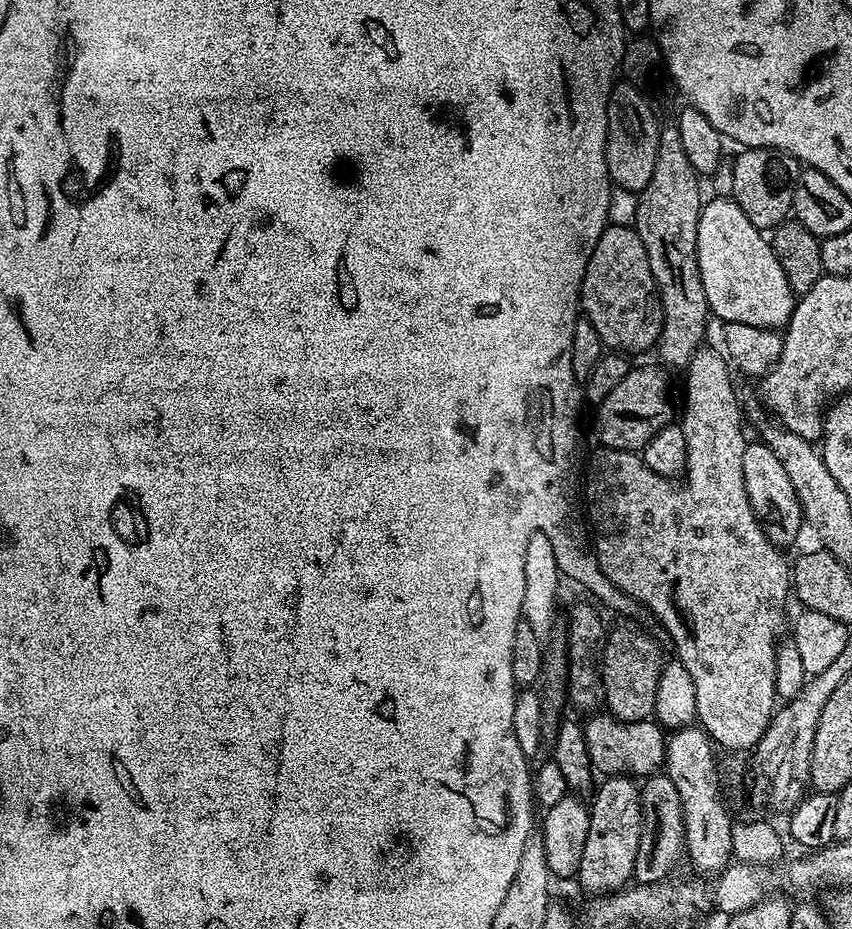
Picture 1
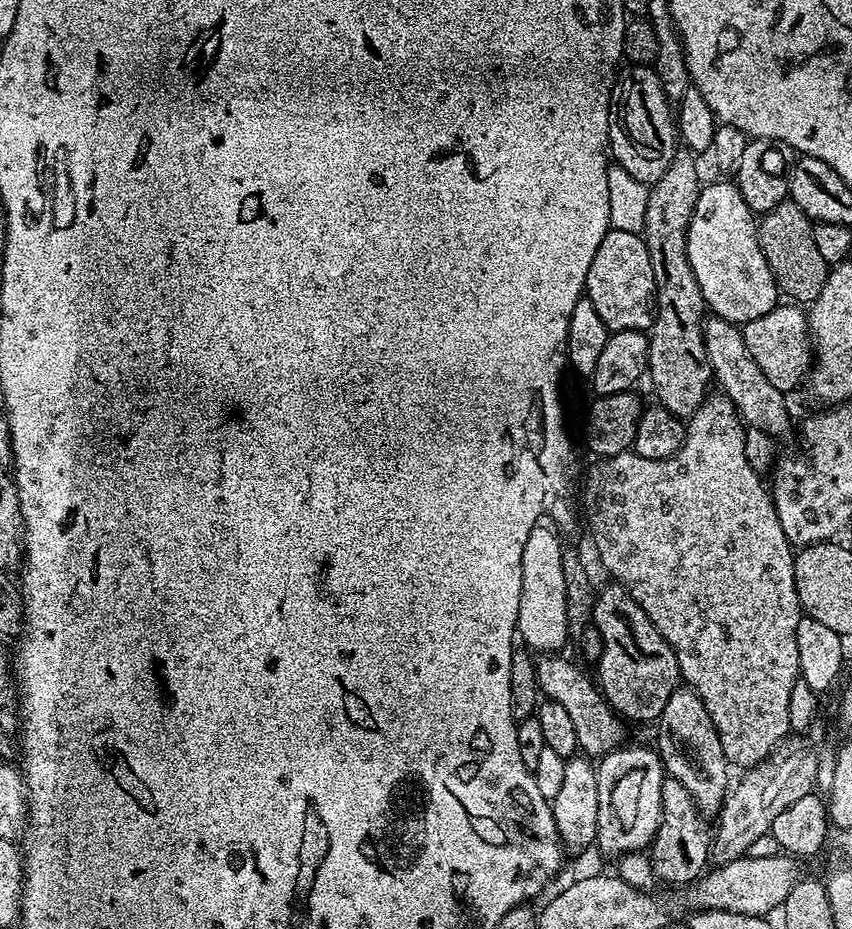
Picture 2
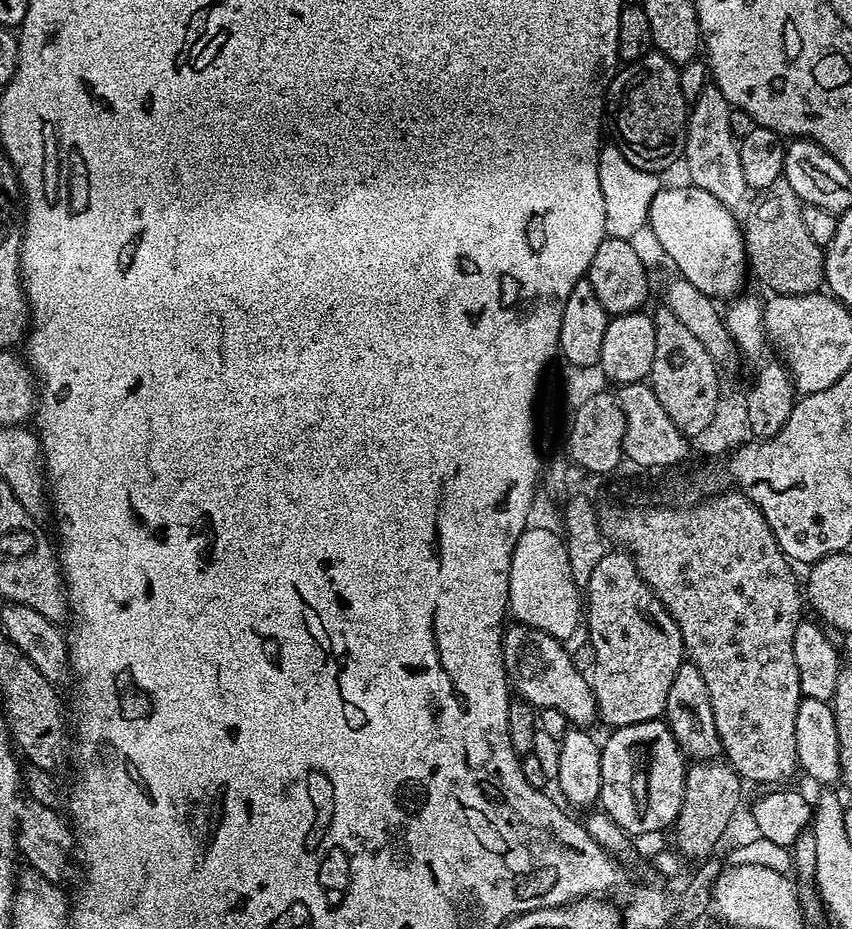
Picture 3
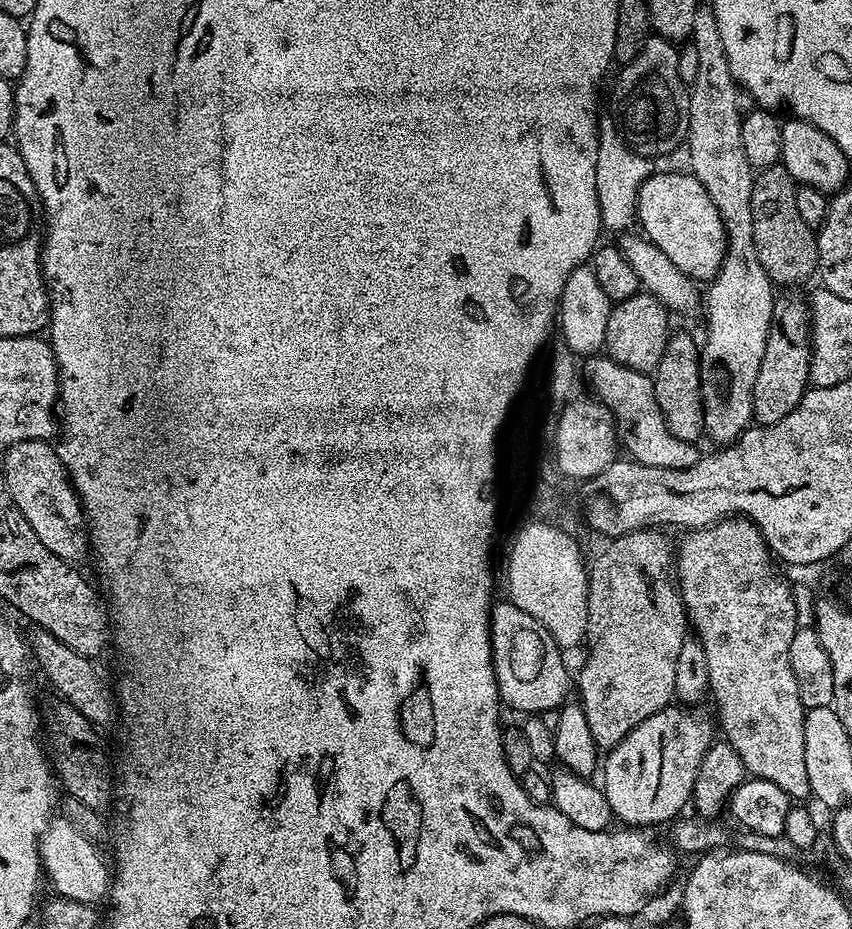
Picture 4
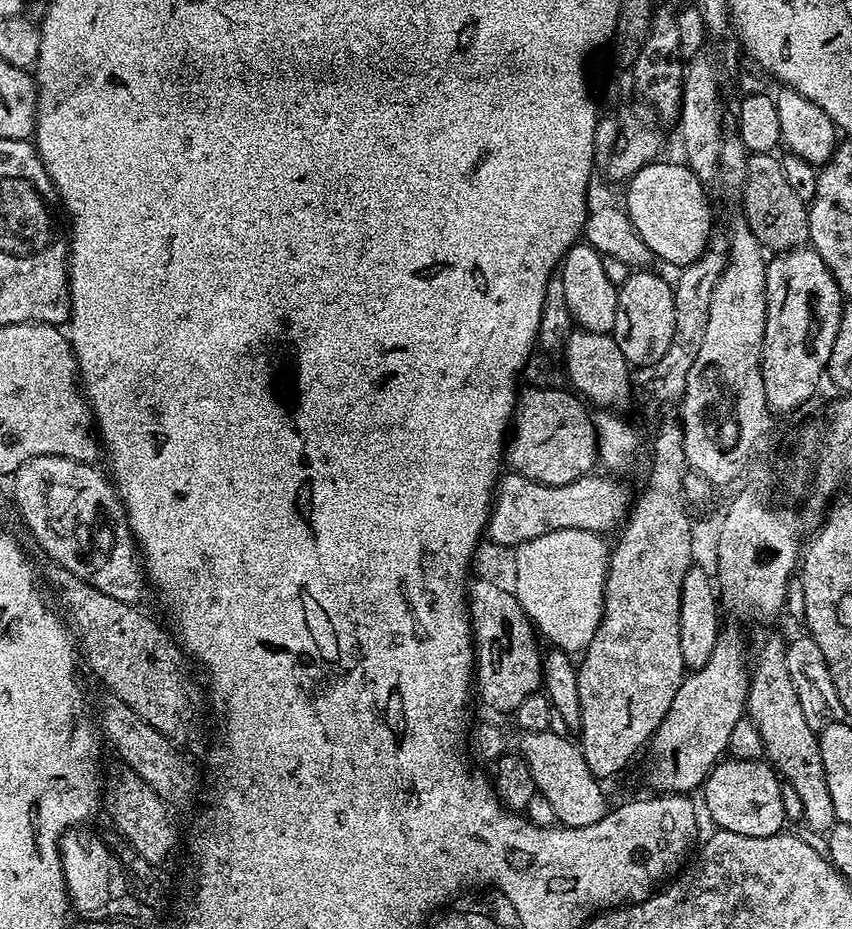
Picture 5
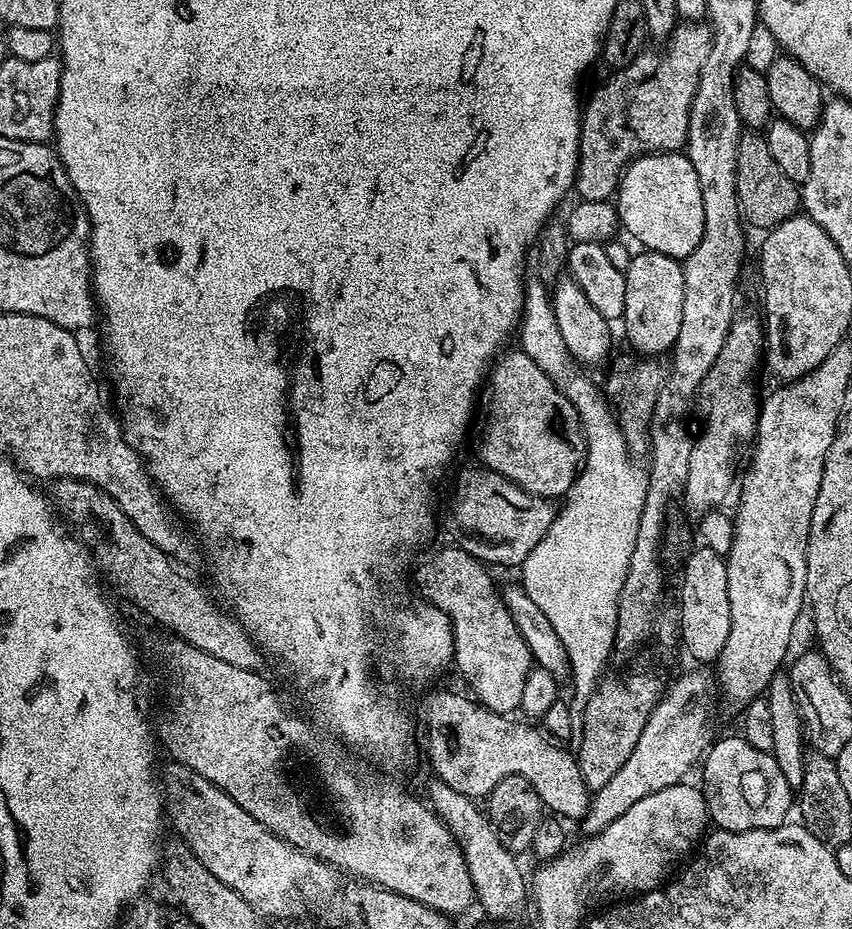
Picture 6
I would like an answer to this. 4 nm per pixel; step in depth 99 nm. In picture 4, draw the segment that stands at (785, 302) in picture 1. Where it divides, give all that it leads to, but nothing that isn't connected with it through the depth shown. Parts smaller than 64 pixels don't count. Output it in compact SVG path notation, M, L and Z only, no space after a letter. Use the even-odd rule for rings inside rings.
M653 171L638 194L638 224L644 227L643 235L656 244L658 250L662 250L662 254L666 254L666 258L678 266L678 270L697 282L711 282L720 273L728 239L722 218L706 194L702 182L698 182L698 178L687 171L684 172Z

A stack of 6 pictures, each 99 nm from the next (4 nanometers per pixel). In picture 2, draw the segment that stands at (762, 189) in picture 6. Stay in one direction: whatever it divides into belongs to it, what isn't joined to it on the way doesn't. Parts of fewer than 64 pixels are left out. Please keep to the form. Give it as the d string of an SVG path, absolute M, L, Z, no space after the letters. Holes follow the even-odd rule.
M791 198L763 213L758 220L762 254L766 254L766 262L774 274L777 289L796 302L810 302L814 299L820 293L830 271L830 266L814 243L812 226L813 221Z

